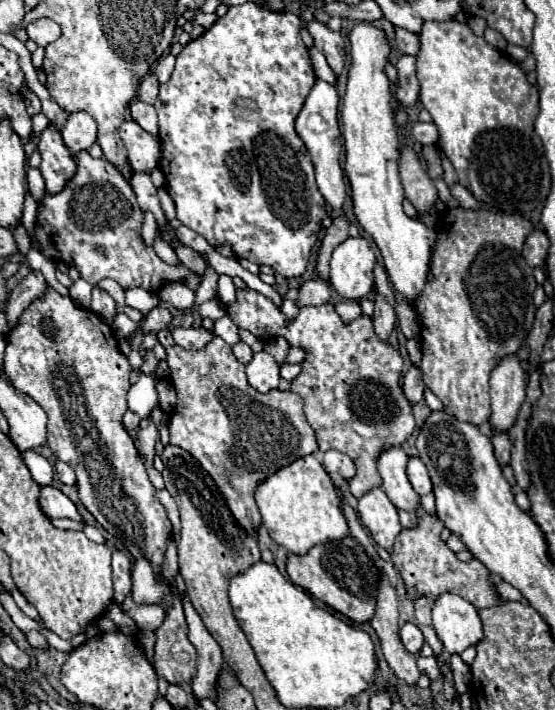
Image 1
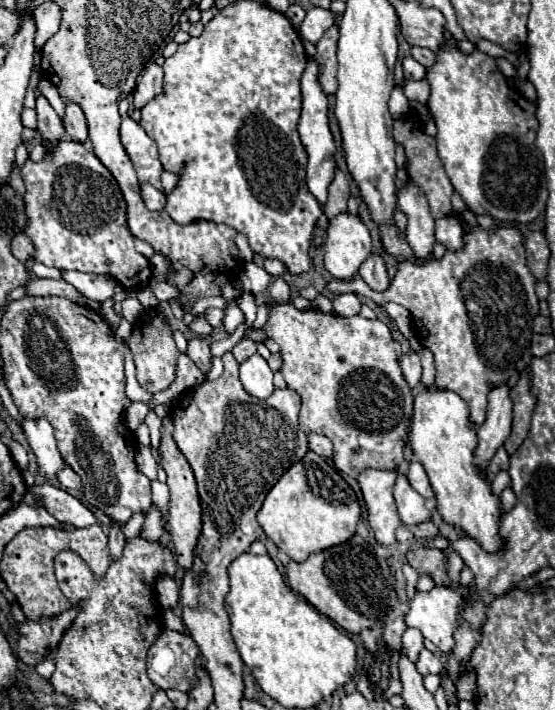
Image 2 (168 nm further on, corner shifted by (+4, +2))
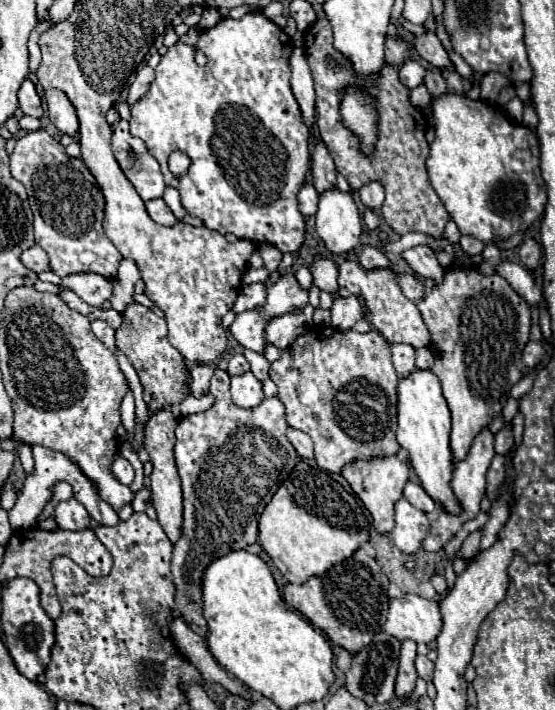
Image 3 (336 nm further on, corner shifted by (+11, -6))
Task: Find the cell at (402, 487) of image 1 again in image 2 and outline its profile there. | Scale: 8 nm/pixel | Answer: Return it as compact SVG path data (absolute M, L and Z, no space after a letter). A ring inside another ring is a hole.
M397 468L397 482L393 486L393 496L397 502L397 510L399 516L403 520L403 524L419 524L431 518L429 510L425 508L425 500L423 496L419 496L411 484L407 482L407 476Z

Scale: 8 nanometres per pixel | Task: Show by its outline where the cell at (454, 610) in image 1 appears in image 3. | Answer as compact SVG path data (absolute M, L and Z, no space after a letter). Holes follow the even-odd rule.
M404 594L400 600L392 600L386 612L384 632L398 640L414 640L430 644L438 638L442 628L440 608L434 600L426 600L418 594Z

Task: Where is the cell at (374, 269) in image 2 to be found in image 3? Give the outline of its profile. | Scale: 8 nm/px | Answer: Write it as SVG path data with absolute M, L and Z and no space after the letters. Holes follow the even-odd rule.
M366 244L360 248L358 252L358 262L366 268L366 270L372 270L372 268L388 268L392 266L392 262L386 258L386 254L382 254L378 248Z

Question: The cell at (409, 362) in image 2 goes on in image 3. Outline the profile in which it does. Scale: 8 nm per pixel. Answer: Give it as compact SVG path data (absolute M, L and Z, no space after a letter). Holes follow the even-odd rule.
M394 344L392 346L392 362L394 362L398 376L406 376L416 368L414 352L416 350L410 344Z

